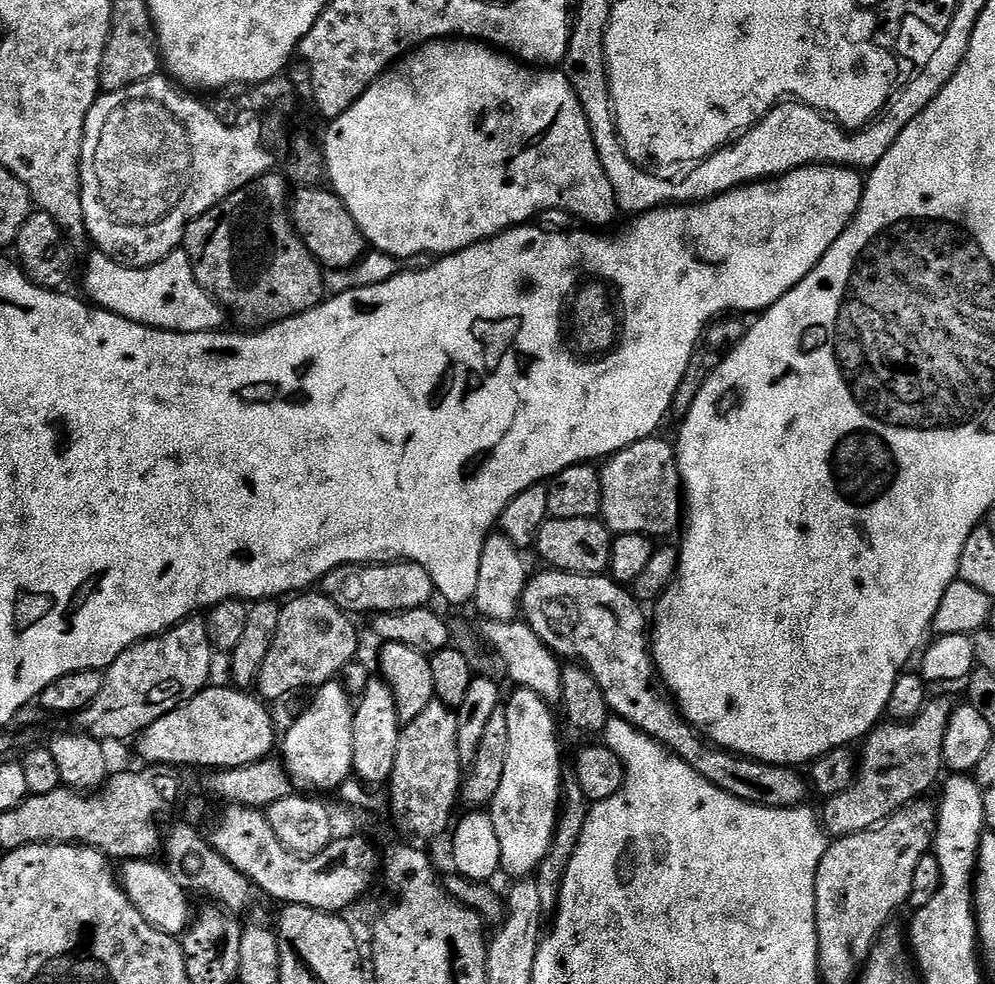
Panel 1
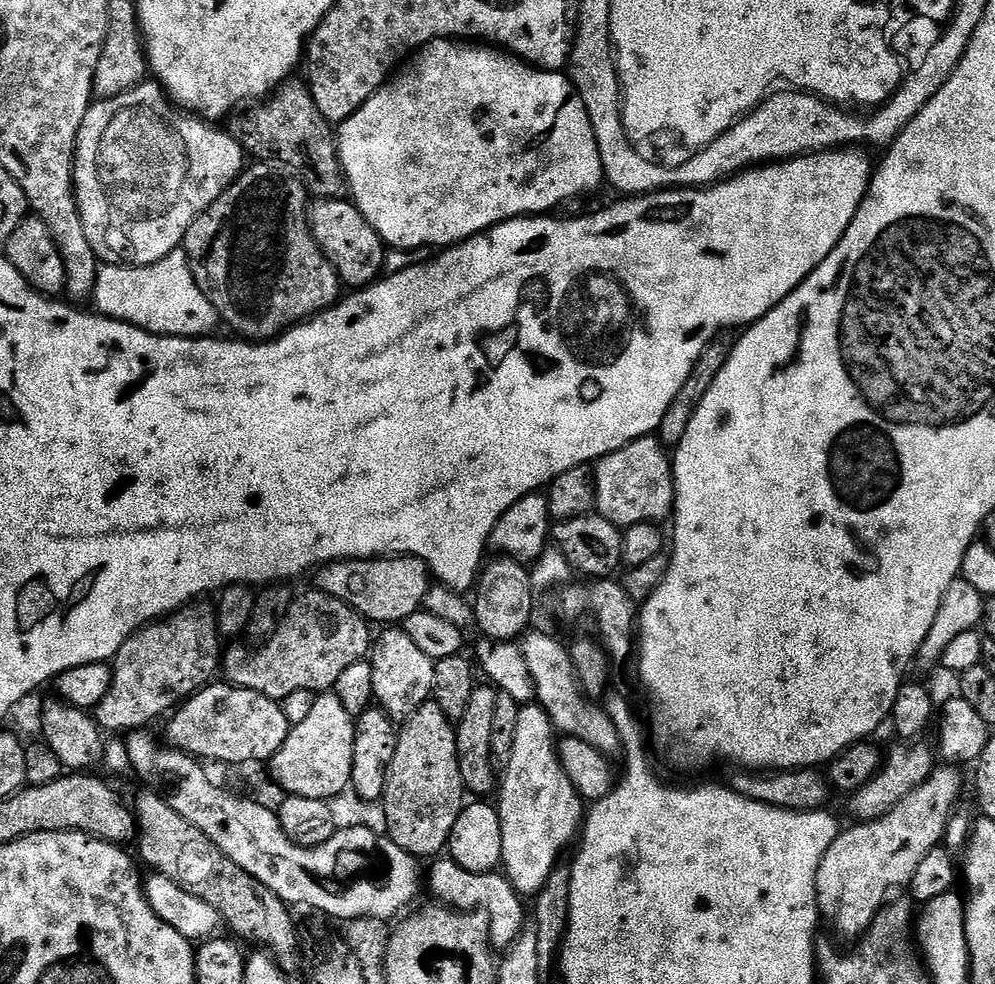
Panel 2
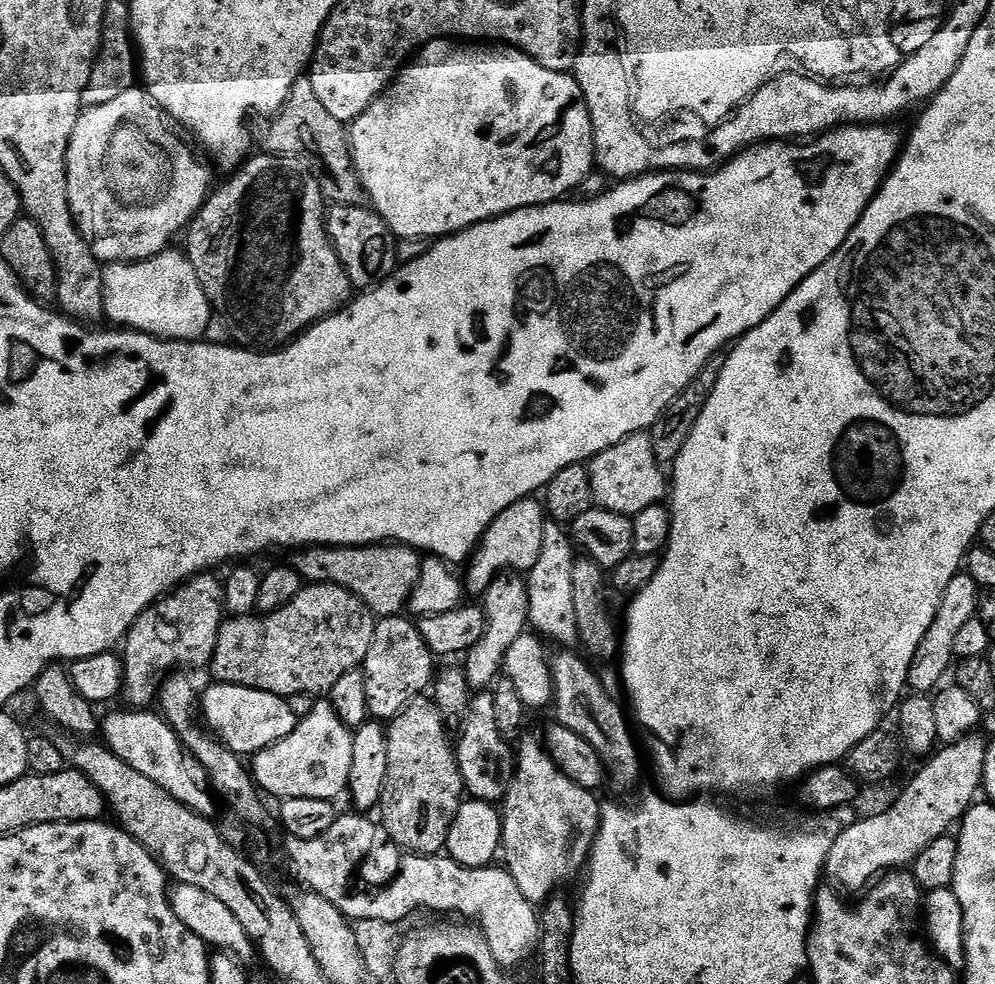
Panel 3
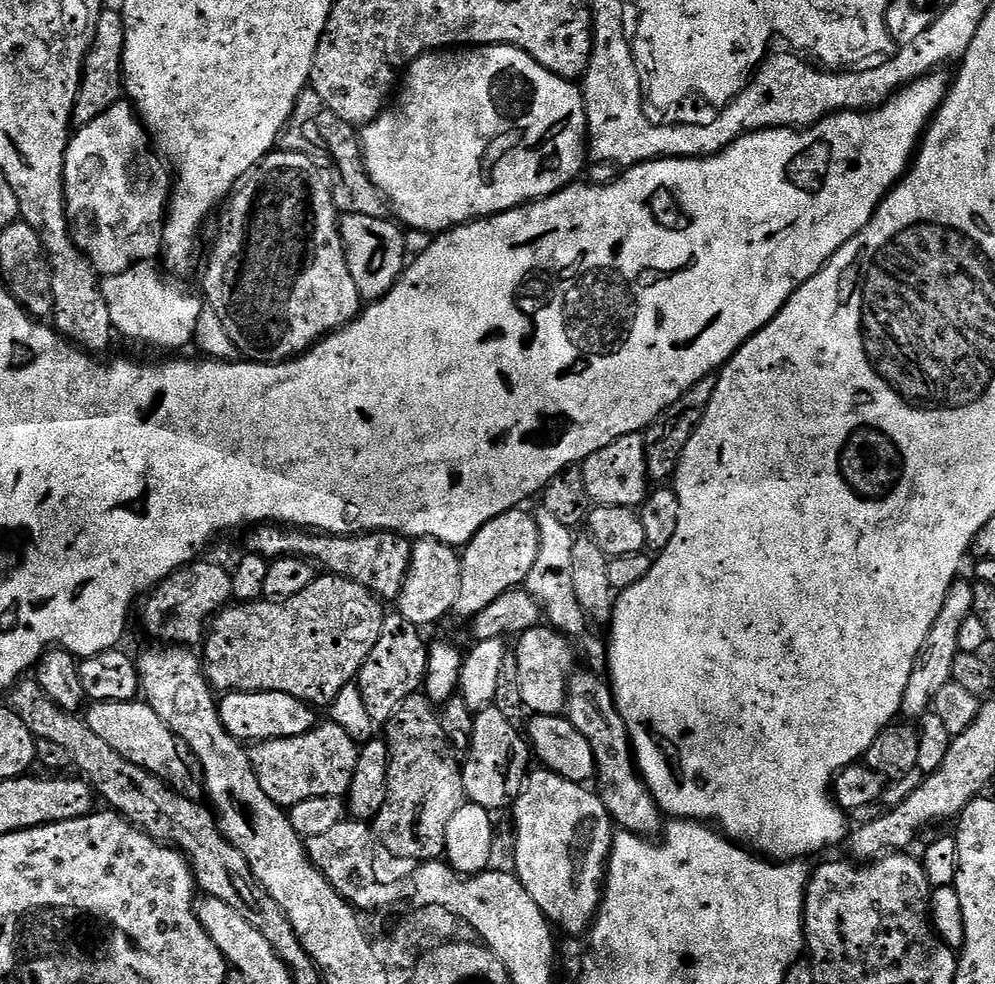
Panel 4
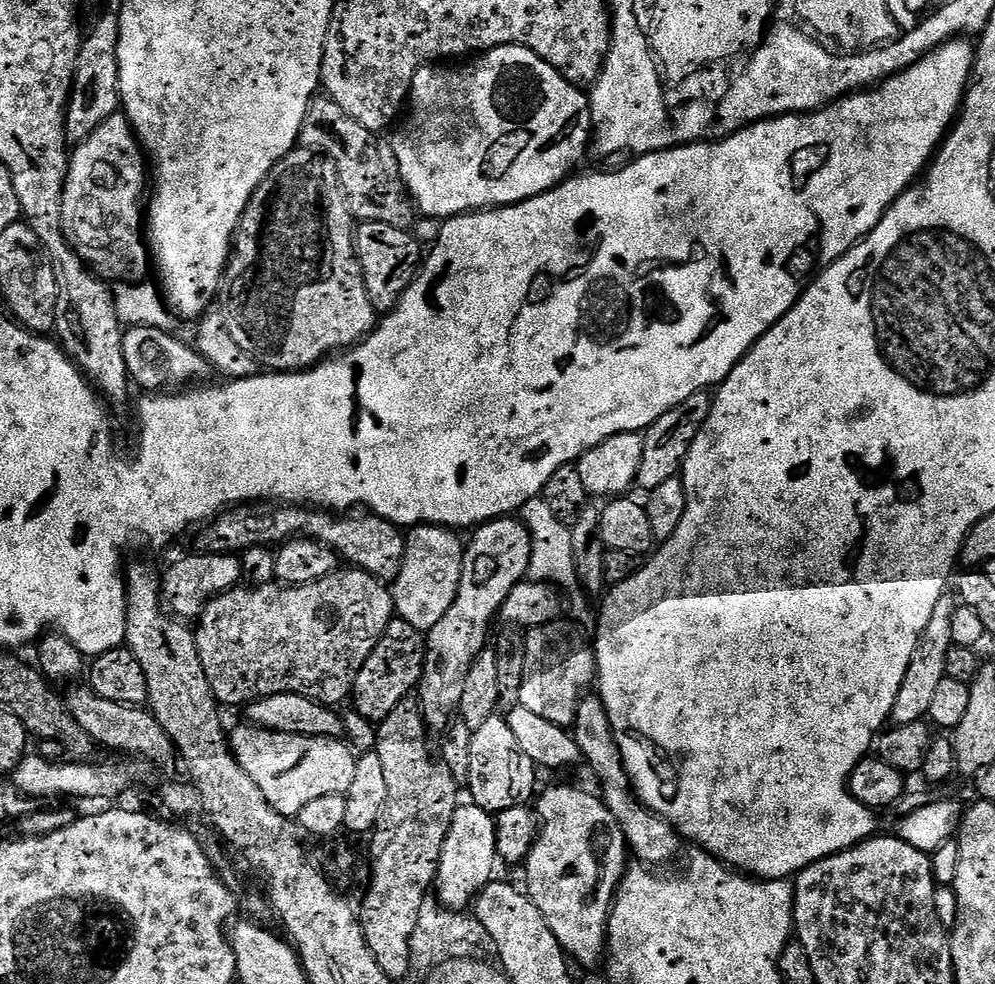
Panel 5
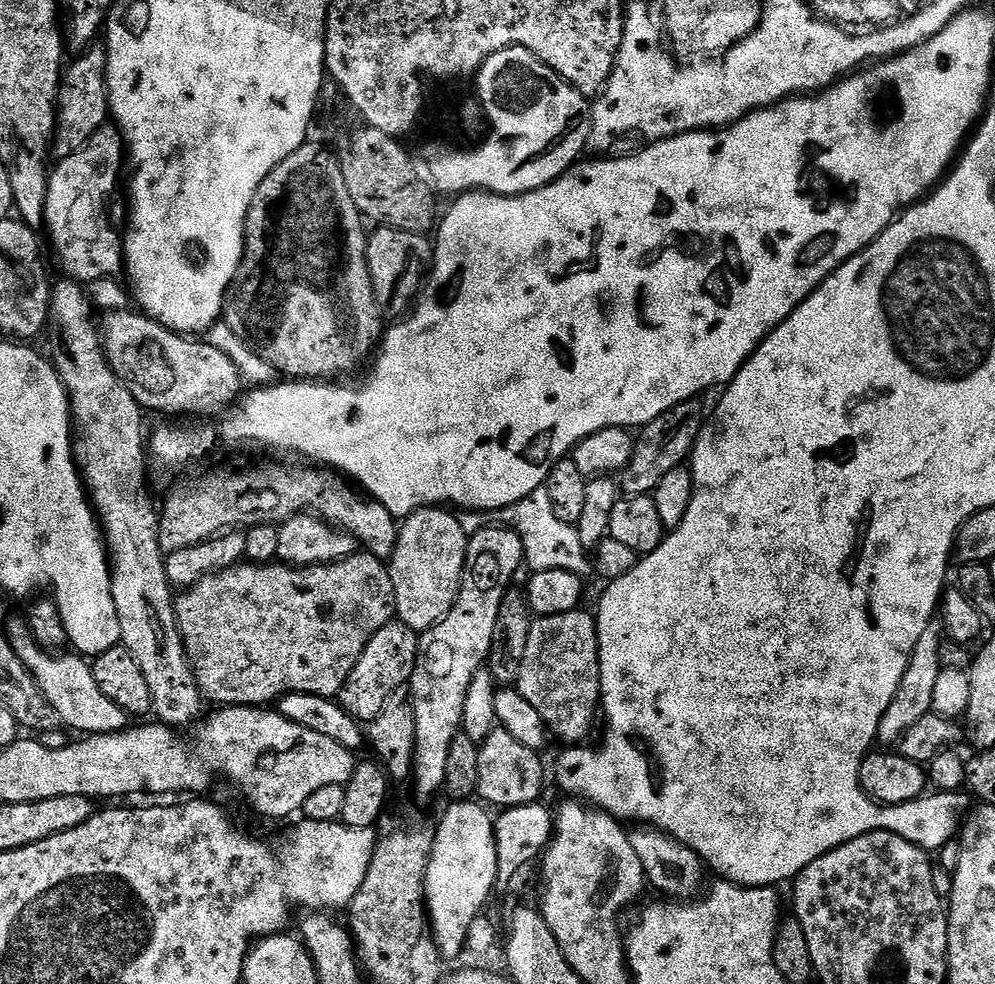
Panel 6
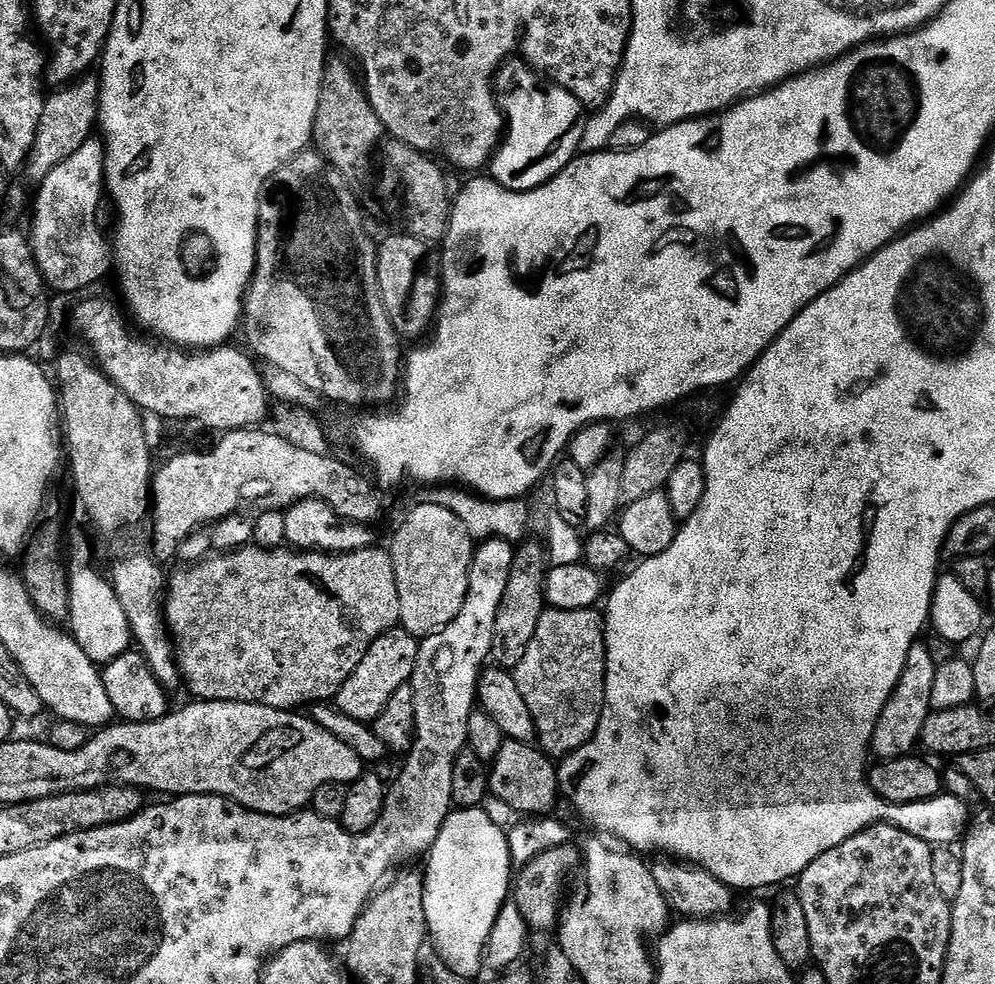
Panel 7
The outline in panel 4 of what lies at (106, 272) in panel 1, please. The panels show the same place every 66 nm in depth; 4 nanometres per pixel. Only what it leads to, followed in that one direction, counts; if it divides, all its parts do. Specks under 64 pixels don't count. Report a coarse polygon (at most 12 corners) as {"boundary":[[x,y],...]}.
{"boundary":[[151,263],[100,281],[117,333],[193,343],[199,295]]}

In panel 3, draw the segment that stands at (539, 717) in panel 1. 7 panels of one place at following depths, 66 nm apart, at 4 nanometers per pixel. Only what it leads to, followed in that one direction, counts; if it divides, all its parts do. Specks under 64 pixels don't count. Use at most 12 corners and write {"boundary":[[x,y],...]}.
{"boundary":[[525,735],[502,860],[543,905],[585,871],[601,801]]}

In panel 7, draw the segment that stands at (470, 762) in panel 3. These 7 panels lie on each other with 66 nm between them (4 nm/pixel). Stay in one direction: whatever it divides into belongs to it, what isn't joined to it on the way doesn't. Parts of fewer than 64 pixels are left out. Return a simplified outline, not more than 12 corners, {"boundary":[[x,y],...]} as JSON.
{"boundary":[[505,739],[488,787],[508,808],[547,817],[561,795],[553,757]]}

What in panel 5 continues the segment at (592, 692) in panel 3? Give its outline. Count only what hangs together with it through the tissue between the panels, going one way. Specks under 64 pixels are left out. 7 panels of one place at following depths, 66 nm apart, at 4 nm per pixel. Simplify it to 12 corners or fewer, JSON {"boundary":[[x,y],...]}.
{"boundary":[[599,695],[574,735],[631,855],[670,863],[682,837],[636,795]]}

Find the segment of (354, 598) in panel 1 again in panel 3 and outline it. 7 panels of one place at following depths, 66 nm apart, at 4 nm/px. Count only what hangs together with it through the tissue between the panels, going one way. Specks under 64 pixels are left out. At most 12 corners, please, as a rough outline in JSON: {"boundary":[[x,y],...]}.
{"boundary":[[407,544],[309,548],[290,566],[350,590],[377,618],[401,615],[420,578]]}

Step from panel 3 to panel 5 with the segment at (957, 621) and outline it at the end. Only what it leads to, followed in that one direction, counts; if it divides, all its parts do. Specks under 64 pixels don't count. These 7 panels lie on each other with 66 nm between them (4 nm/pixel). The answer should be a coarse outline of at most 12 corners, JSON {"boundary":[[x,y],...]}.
{"boundary":[[955,595],[938,598],[894,698],[893,725],[927,717],[946,676]]}

